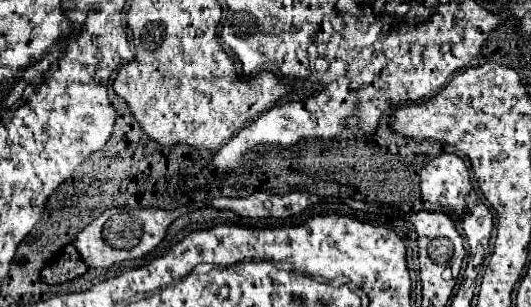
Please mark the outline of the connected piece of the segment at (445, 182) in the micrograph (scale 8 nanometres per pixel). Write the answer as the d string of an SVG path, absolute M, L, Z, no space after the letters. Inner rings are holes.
M443 153L443 155L431 159L423 167L423 171L421 171L421 195L425 201L429 201L433 205L433 211L443 211L445 215L455 217L459 221L459 225L467 237L467 243L471 247L469 249L471 255L481 253L481 249L484 249L485 253L489 251L489 237L491 237L491 229L493 229L493 213L475 193L475 189L471 185L469 169L459 155Z

